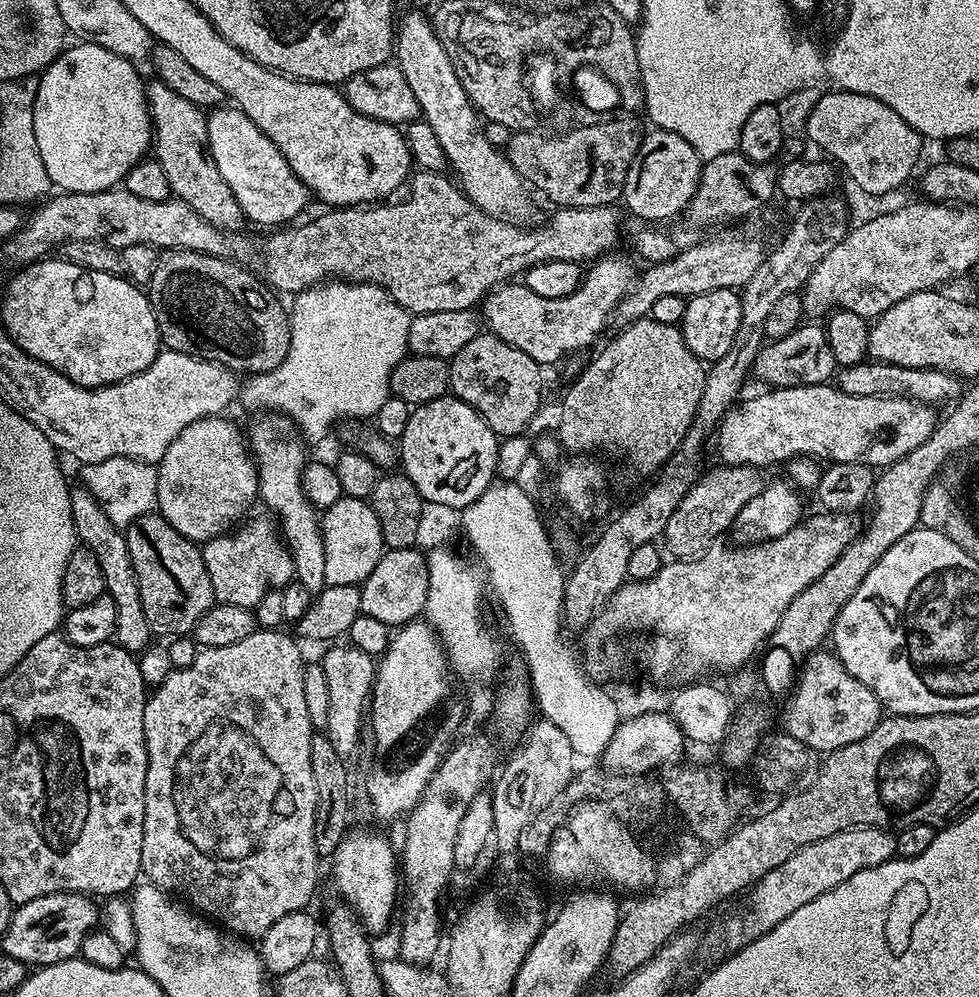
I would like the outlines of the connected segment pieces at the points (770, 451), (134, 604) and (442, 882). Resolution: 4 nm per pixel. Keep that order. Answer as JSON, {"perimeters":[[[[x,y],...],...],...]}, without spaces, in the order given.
{"perimeters":[[[[811,384],[797,388],[772,388],[764,390],[753,400],[741,399],[720,421],[715,433],[719,463],[749,464],[751,468],[765,470],[771,464],[783,465],[795,456],[810,456],[820,462],[841,464],[854,462],[867,464],[873,470],[883,470],[898,462],[903,456],[919,453],[919,448],[937,431],[938,416],[926,404],[919,404],[905,396],[855,396],[846,394],[839,386]]],[[[73,487],[71,494],[71,520],[74,522],[77,539],[98,558],[102,569],[105,593],[115,604],[115,641],[133,654],[144,651],[152,640],[152,631],[146,614],[143,613],[141,595],[138,592],[137,576],[130,560],[128,539],[125,533],[114,526],[101,504],[90,494],[88,488]]],[[[468,736],[457,739],[444,755],[444,760],[434,770],[428,780],[428,785],[420,801],[414,805],[412,811],[407,813],[408,825],[404,828],[404,856],[402,852],[402,884],[408,887],[408,901],[403,901],[404,925],[400,928],[399,959],[407,960],[409,964],[427,965],[428,960],[436,956],[436,951],[441,951],[442,936],[440,940],[440,899],[452,880],[452,872],[456,868],[454,862],[454,841],[458,838],[458,826],[462,826],[462,818],[466,818],[466,810],[474,798],[485,791],[486,785],[493,777],[496,764],[496,748],[488,736]]]]}

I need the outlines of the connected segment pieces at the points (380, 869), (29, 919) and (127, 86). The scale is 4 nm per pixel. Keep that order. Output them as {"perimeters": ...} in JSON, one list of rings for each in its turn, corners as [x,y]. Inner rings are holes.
{"perimeters":[[[[356,832],[345,835],[336,853],[330,857],[332,864],[332,880],[340,891],[339,899],[356,913],[361,924],[369,933],[384,932],[392,920],[392,911],[397,911],[396,884],[398,888],[398,856],[392,853],[392,844],[384,836],[376,832]]],[[[55,892],[34,898],[13,911],[2,933],[2,951],[26,966],[57,964],[79,957],[82,942],[97,927],[101,916],[97,901],[83,892]]],[[[76,42],[76,45],[65,47],[61,54],[52,64],[39,73],[36,86],[36,97],[32,113],[34,114],[34,138],[38,146],[38,154],[42,154],[42,166],[46,166],[49,185],[66,192],[101,192],[107,188],[117,187],[123,181],[124,175],[129,172],[134,165],[149,155],[153,147],[152,142],[152,119],[148,113],[148,97],[146,95],[145,81],[140,81],[140,76],[136,73],[137,65],[131,60],[122,58],[110,50],[106,50],[97,44],[87,42]]]]}

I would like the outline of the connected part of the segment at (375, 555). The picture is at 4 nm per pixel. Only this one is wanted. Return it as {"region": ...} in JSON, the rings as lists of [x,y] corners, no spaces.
{"region":[[[341,496],[338,502],[334,502],[334,506],[323,509],[320,516],[320,533],[326,552],[327,586],[363,584],[370,570],[378,566],[380,557],[386,551],[382,538],[382,526],[378,526],[378,518],[368,500]]]}

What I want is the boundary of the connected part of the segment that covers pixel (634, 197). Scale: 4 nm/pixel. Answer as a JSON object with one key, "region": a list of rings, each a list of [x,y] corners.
{"region":[[[661,128],[645,135],[638,146],[638,154],[634,154],[634,162],[630,162],[630,170],[626,174],[622,204],[625,204],[640,222],[658,222],[668,220],[685,211],[688,203],[694,198],[694,190],[698,190],[702,158],[686,142],[686,138],[678,138],[678,134],[667,132]]]}

